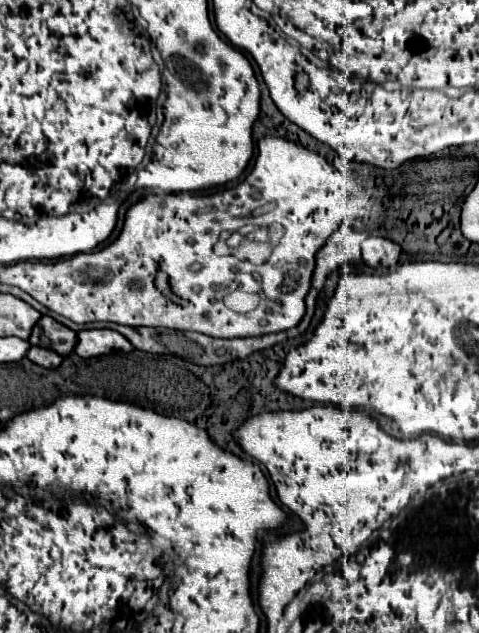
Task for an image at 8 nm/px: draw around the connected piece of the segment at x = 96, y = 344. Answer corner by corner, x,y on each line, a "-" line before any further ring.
102,328
102,330
82,330
82,332
78,332
78,346
76,346
78,356
94,358
94,356
108,354
112,350
134,352
134,346
130,344
130,340
126,340
116,330

